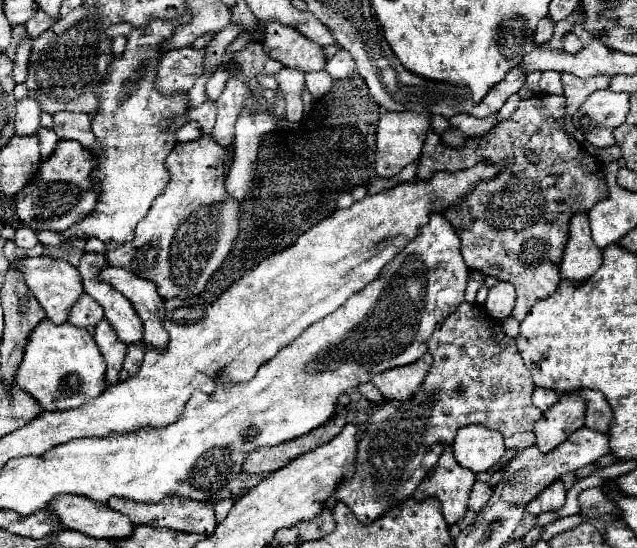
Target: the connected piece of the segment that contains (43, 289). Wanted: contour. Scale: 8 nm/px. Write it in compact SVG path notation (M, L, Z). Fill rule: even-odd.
M50 256L20 258L16 262L16 266L22 270L28 288L32 290L32 294L38 298L40 306L44 308L46 318L50 318L54 324L64 324L68 320L68 310L72 308L72 304L76 304L80 292L84 292L78 270L72 264L68 264L66 260L50 258Z

